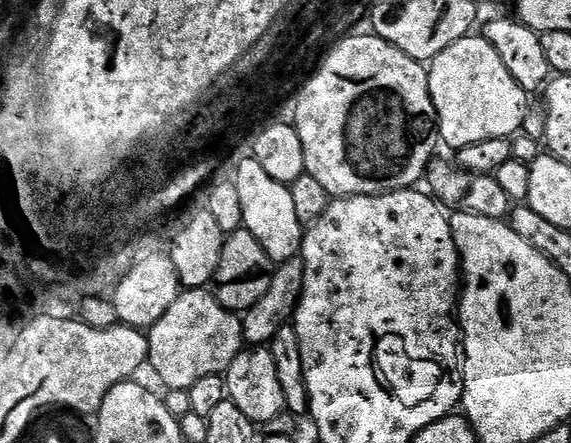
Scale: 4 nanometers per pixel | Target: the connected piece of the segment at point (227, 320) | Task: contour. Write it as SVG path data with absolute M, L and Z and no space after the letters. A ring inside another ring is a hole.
M191 288L179 291L176 302L168 306L168 314L160 318L160 322L153 324L148 330L150 341L149 367L154 367L154 372L167 385L170 390L188 390L200 378L208 378L208 374L217 376L225 373L226 367L236 358L244 347L242 335L242 320L235 313L230 312L220 302L216 302L213 291L206 288Z

